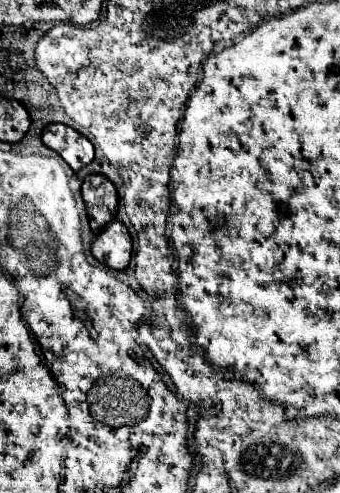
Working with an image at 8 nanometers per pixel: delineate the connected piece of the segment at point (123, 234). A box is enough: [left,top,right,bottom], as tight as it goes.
[92,220,132,270]

